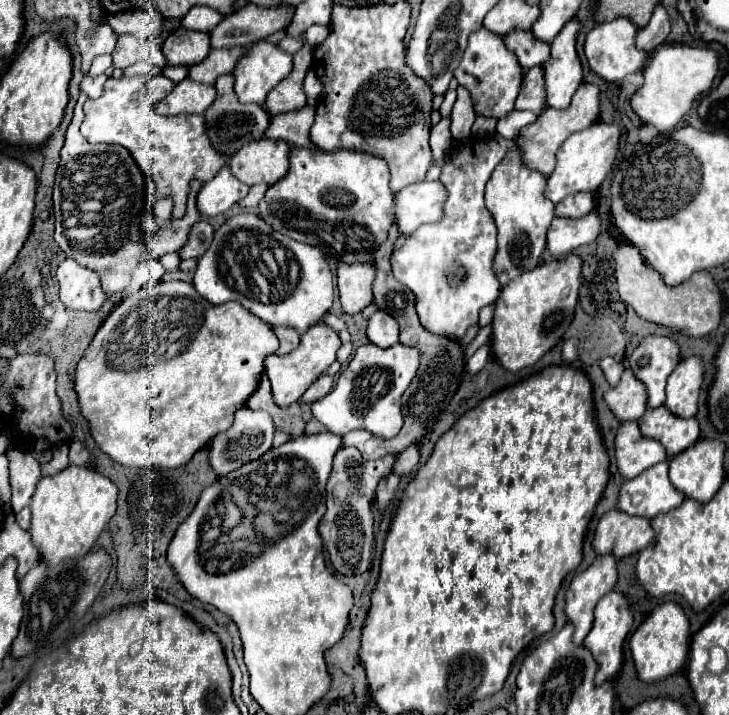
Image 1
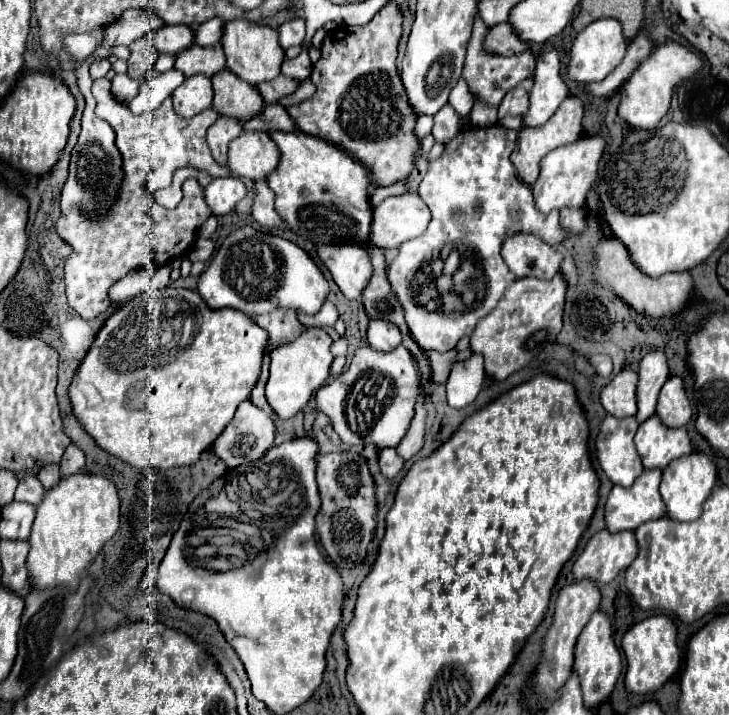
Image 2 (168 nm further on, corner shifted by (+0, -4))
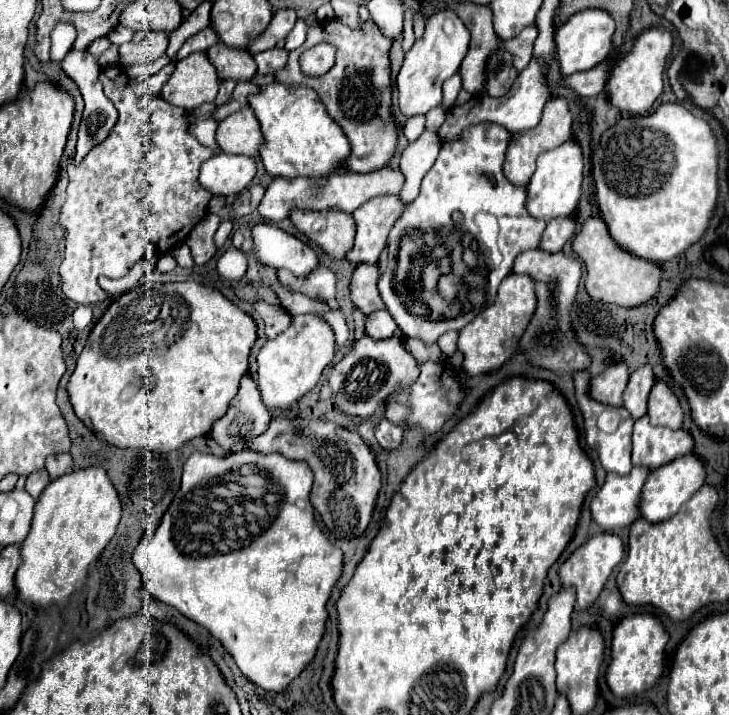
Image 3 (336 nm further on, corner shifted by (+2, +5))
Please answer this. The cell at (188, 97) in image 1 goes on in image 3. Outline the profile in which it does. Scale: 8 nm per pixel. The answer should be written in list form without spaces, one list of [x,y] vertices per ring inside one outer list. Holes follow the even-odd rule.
[[[194,52],[176,62],[176,70],[162,86],[160,96],[178,108],[192,110],[206,102],[214,102],[218,94],[218,76],[204,52]]]

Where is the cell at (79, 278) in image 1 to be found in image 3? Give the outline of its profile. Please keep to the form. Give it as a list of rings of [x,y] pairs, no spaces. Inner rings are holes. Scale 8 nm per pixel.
[[[120,66],[104,68],[100,72],[100,82],[104,86],[104,94],[116,102],[118,122],[110,136],[100,146],[96,146],[80,166],[68,166],[70,182],[66,190],[66,202],[60,208],[60,224],[66,228],[66,252],[60,266],[62,292],[66,298],[78,304],[98,304],[108,298],[108,294],[100,290],[96,282],[100,276],[120,278],[134,266],[134,262],[146,258],[150,252],[162,254],[186,242],[190,230],[204,218],[212,198],[212,194],[198,182],[200,164],[208,160],[212,152],[198,144],[190,128],[196,120],[214,118],[214,104],[204,104],[196,110],[184,110],[170,106],[160,96],[138,98],[132,92],[130,82],[124,78],[124,70]]]

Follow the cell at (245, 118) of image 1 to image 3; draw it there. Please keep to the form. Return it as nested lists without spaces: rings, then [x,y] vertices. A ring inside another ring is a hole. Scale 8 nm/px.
[[[222,42],[208,50],[208,58],[214,64],[220,80],[248,82],[256,74],[256,62],[248,50],[234,50]]]

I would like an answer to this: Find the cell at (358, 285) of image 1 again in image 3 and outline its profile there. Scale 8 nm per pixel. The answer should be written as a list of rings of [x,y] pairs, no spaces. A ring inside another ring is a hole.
[[[292,210],[290,220],[294,226],[316,242],[332,260],[348,262],[346,252],[354,244],[354,220],[340,210],[302,212]]]

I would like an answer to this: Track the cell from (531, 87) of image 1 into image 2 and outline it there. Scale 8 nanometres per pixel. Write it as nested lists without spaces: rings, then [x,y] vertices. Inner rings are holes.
[[[526,79],[504,95],[502,103],[498,105],[498,123],[500,125],[510,127],[514,131],[522,129],[522,113],[526,113],[530,89],[532,89],[532,79]]]

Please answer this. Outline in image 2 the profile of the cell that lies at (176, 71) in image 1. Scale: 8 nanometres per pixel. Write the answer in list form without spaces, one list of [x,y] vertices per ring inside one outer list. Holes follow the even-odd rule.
[[[176,69],[160,73],[156,77],[150,77],[142,83],[140,93],[128,103],[128,107],[134,113],[146,113],[150,109],[156,109],[166,97],[172,95],[172,91],[184,81],[184,75]]]

